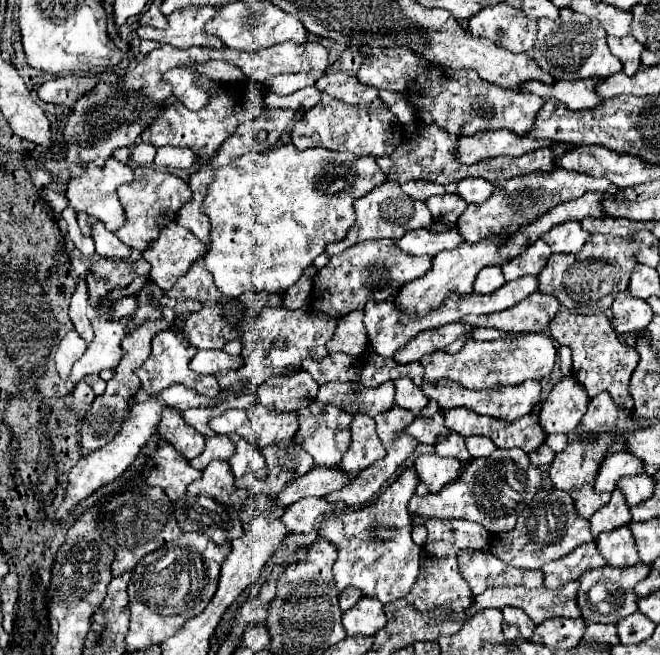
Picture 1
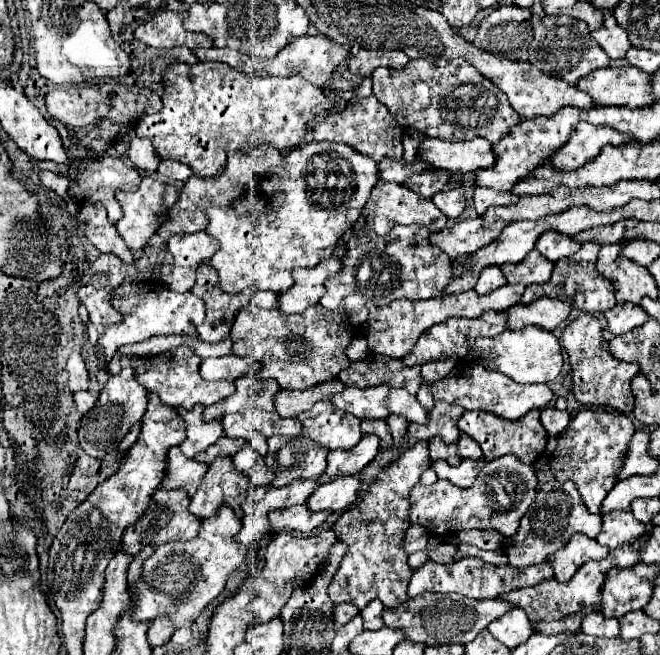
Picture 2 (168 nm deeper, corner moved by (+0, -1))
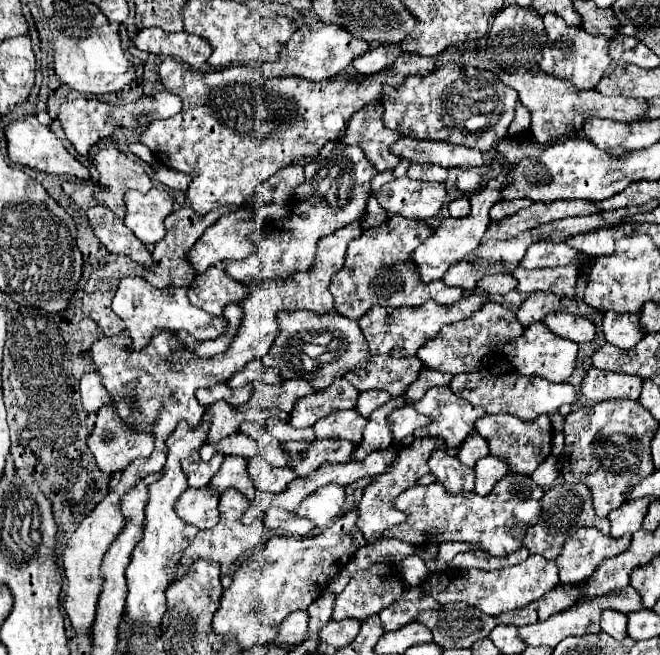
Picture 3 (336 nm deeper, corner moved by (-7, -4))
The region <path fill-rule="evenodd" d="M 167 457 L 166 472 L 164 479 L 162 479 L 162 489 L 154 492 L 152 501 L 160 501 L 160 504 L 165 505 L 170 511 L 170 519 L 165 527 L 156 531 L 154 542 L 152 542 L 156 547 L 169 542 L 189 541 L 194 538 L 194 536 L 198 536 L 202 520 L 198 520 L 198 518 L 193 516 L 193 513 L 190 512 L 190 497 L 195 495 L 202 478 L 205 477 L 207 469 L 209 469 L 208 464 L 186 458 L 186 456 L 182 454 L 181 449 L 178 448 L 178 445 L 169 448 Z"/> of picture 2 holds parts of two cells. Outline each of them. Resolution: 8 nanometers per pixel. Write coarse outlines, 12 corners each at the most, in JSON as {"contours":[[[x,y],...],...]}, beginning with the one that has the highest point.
{"contours":[[[169,448],[162,489],[195,495],[209,465]],[[185,489],[154,492],[152,501],[165,505],[170,519],[156,531],[156,547],[189,541],[202,520],[190,512]]]}

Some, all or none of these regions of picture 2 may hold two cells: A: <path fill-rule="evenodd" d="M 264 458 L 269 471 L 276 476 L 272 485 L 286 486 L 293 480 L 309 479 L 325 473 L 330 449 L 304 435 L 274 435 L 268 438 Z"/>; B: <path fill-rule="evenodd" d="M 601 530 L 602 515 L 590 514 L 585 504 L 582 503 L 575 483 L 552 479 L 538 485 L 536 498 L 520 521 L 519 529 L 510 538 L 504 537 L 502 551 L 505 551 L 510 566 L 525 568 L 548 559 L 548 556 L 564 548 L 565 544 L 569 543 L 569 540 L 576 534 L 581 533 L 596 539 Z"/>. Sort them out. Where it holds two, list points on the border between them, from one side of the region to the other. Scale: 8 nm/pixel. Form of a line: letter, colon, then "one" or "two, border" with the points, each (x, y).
A: one
B: one

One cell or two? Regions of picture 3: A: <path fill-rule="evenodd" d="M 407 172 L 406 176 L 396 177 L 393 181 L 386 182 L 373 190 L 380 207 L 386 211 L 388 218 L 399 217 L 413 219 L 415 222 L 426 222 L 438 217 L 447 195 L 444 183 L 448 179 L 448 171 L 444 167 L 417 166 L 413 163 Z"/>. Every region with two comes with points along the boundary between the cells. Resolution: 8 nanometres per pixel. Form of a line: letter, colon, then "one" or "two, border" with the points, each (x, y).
A: two, border (406, 176), (420, 181), (435, 181), (443, 184)

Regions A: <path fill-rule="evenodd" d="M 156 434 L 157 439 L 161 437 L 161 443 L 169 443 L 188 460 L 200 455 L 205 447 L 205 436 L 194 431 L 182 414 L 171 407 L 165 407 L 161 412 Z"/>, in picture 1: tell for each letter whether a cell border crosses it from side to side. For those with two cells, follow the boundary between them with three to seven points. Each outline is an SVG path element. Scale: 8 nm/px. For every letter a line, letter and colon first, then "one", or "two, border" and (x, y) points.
A: one

